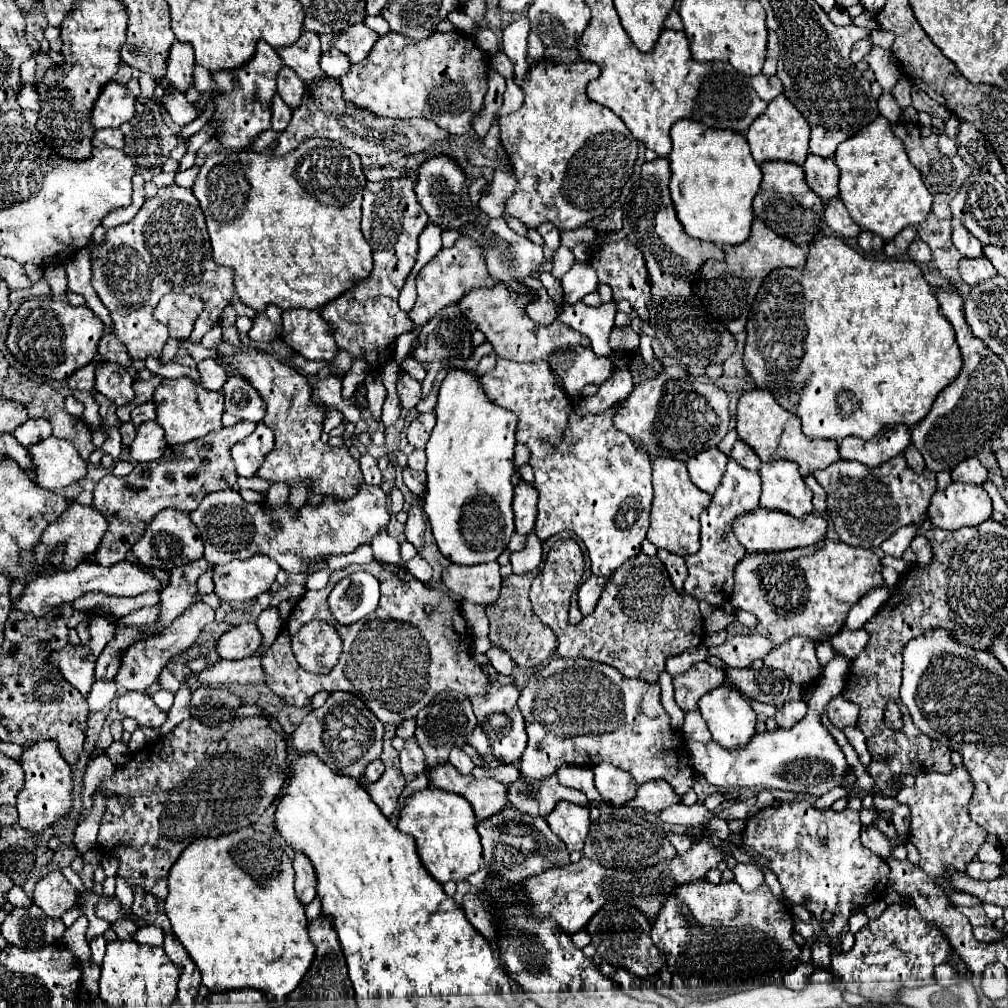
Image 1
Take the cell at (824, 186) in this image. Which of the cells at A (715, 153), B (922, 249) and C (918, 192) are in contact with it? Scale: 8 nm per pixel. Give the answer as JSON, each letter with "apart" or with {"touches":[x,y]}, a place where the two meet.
{"A":"apart","B":"apart","C":{"touches":[839,175]}}

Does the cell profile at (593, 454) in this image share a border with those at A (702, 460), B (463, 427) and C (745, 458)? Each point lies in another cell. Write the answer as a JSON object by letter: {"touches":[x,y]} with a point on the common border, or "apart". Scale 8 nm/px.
{"A":"apart","B":{"touches":[499,406]},"C":"apart"}

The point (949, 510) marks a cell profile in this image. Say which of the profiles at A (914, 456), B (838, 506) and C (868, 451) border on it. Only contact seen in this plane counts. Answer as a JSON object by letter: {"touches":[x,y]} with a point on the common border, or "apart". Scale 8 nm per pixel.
{"A":"apart","B":{"touches":[929,503]},"C":"apart"}

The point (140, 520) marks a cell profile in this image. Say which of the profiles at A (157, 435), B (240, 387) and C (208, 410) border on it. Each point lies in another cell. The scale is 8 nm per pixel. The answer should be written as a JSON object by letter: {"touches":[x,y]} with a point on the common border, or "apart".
{"A":{"touches":[156,459]},"B":{"touches":[247,421]},"C":{"touches":[195,439]}}

